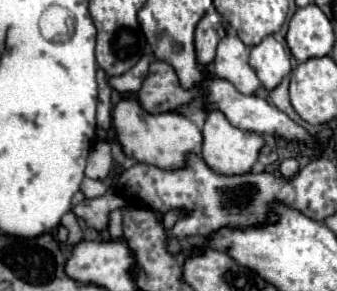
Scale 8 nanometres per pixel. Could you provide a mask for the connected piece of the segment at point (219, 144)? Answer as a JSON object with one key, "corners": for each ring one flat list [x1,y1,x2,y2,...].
{"corners":[[211,109,205,113,205,125,203,125,203,149,201,155,213,171,221,171,223,175,243,175,245,171,251,171,257,163,257,153,263,147,263,139,253,131,243,131,233,127,227,117,219,109]]}

